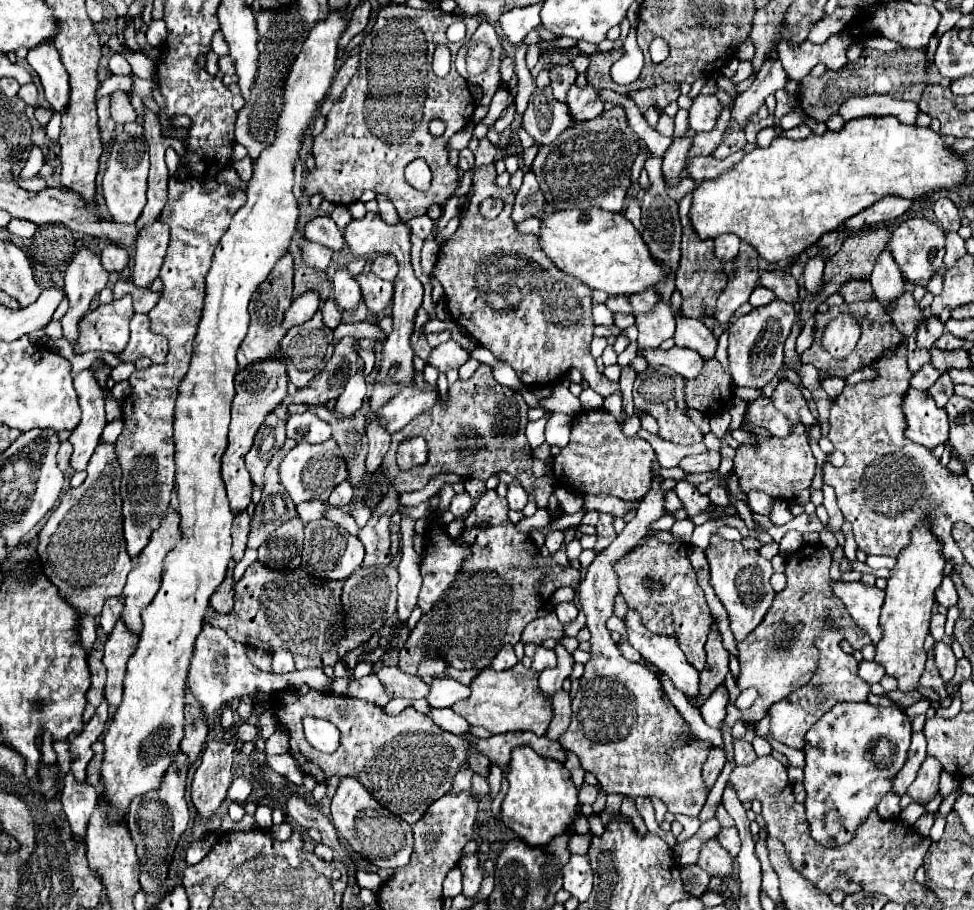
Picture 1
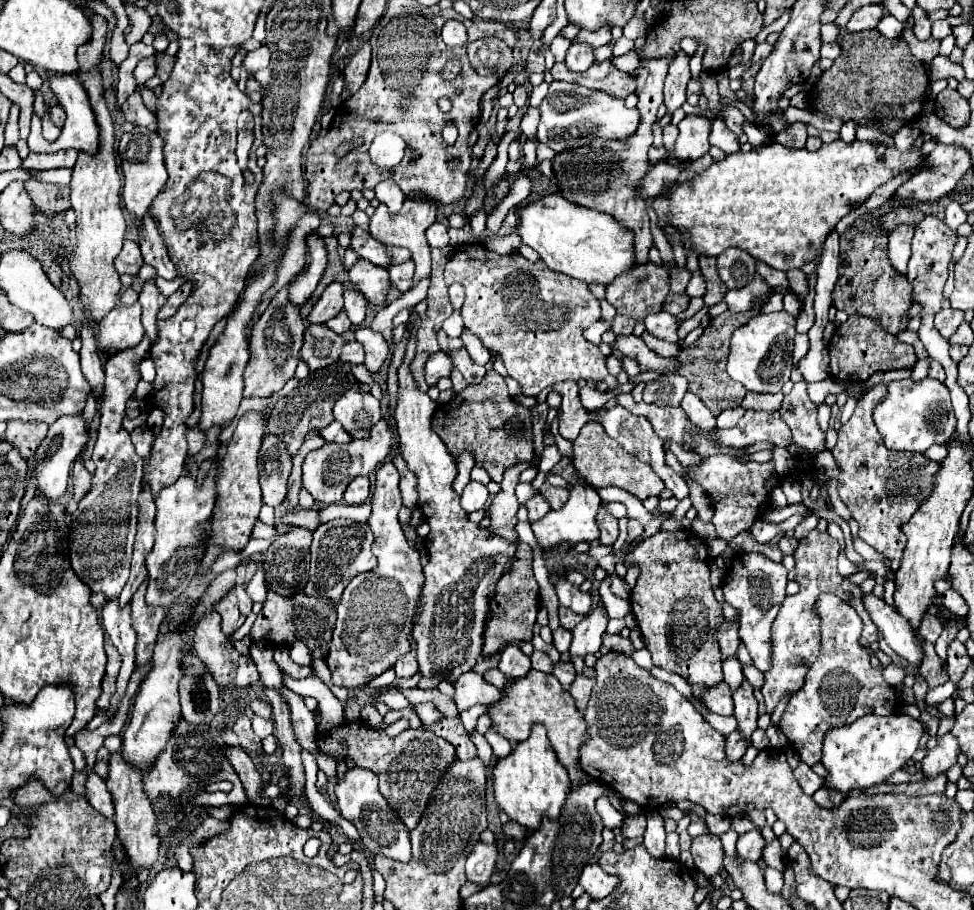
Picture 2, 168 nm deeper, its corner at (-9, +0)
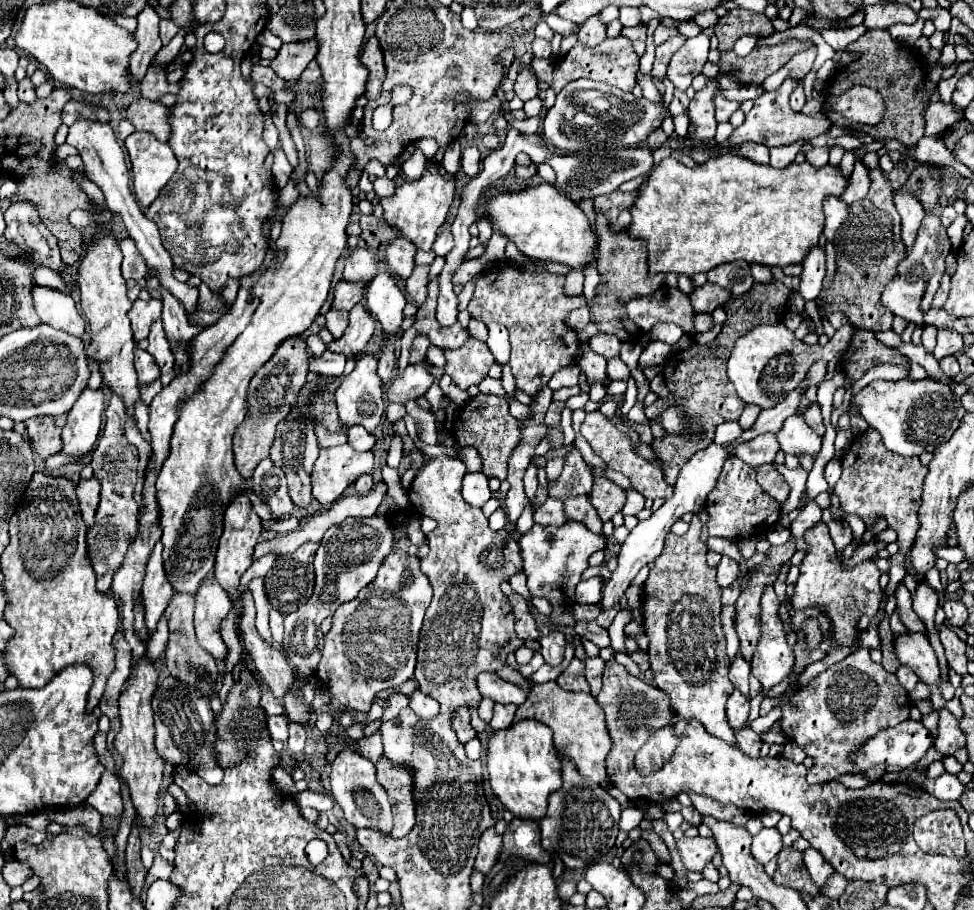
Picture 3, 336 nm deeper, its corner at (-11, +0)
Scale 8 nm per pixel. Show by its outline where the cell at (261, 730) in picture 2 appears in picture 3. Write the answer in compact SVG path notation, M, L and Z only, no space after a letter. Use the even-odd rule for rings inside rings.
M268 716L268 732L274 740L288 740L288 718L282 716Z

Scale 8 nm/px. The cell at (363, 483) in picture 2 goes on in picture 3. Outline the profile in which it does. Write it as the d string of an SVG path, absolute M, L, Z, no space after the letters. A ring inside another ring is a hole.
M364 474L364 476L358 476L358 480L354 482L354 488L356 488L356 494L368 494L372 490L374 482L372 482L372 476L370 474Z

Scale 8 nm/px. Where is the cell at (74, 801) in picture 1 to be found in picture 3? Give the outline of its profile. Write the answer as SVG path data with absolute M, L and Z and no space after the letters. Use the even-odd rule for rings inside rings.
M106 772L98 784L98 790L92 792L86 800L92 804L102 816L116 818L122 814L122 796L120 796L120 782L114 772Z

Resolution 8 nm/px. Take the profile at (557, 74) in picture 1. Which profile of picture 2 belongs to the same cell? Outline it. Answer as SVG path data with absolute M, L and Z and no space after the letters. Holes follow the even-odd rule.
M574 42L566 54L566 68L570 72L586 72L594 64L592 48L584 42Z

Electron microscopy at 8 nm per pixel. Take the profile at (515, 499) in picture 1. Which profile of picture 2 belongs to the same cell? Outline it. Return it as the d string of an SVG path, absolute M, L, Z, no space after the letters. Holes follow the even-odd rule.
M538 494L538 496L532 496L526 504L524 504L526 508L528 508L528 514L530 514L530 522L536 522L538 518L542 518L548 510L550 510L550 506L548 506L548 502Z

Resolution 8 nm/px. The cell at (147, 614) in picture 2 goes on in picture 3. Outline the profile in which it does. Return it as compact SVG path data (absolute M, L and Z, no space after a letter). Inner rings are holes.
M158 540L152 548L142 586L142 602L146 606L146 626L150 632L156 630L156 624L164 612L164 606L168 606L168 598L172 598L172 594L174 590L166 578L162 562L162 542Z

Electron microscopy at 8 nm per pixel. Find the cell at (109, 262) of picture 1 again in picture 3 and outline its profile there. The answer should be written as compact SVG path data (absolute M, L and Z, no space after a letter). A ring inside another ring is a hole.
M132 238L118 240L118 246L120 246L122 254L124 254L124 260L122 260L124 280L136 280L136 282L142 280L148 274L148 268L144 266L144 258L136 250L136 244L132 242Z

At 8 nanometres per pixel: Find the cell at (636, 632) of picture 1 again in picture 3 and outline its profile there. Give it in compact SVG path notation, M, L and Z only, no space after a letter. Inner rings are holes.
M734 690L734 694L728 698L726 714L728 714L728 722L734 730L744 728L748 714L750 714L750 698L746 698L740 690Z

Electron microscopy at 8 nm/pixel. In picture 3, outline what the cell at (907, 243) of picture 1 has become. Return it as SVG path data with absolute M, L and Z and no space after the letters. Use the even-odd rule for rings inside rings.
M926 214L912 250L898 264L896 268L898 274L882 290L882 296L880 296L882 306L908 322L924 326L922 318L924 318L924 312L930 308L932 298L940 286L940 278L944 274L944 258L948 256L948 252L950 252L950 240L946 236L946 230L940 224L940 218L934 214Z

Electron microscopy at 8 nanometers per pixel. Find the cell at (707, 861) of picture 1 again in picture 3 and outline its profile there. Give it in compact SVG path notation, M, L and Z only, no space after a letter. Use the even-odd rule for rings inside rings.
M684 836L684 838L676 840L676 850L680 852L680 858L682 858L682 864L686 866L686 870L702 872L704 866L712 860L718 846L716 846L714 838L702 838L702 836L688 838L688 836Z

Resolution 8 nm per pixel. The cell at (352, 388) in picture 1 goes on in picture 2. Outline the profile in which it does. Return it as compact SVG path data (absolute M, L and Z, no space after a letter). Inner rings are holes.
M364 326L356 330L354 338L364 344L364 350L366 350L364 366L366 366L366 370L370 374L376 374L388 356L388 344L384 342L384 338L378 332L372 332L370 328L364 328Z

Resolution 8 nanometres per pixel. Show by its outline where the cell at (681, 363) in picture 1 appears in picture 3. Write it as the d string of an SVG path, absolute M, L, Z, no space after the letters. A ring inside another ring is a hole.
M594 334L590 340L588 340L592 352L604 356L606 360L612 360L614 356L618 356L618 350L620 350L620 340L614 338L612 334Z

